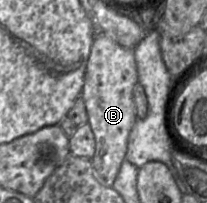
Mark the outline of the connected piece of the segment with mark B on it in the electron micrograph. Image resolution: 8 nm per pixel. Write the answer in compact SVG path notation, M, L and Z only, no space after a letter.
M103 32L96 33L86 67L81 96L85 102L88 123L95 138L95 152L91 164L96 179L105 187L112 187L126 157L130 131L137 120L133 88L138 82L134 49L114 42Z

